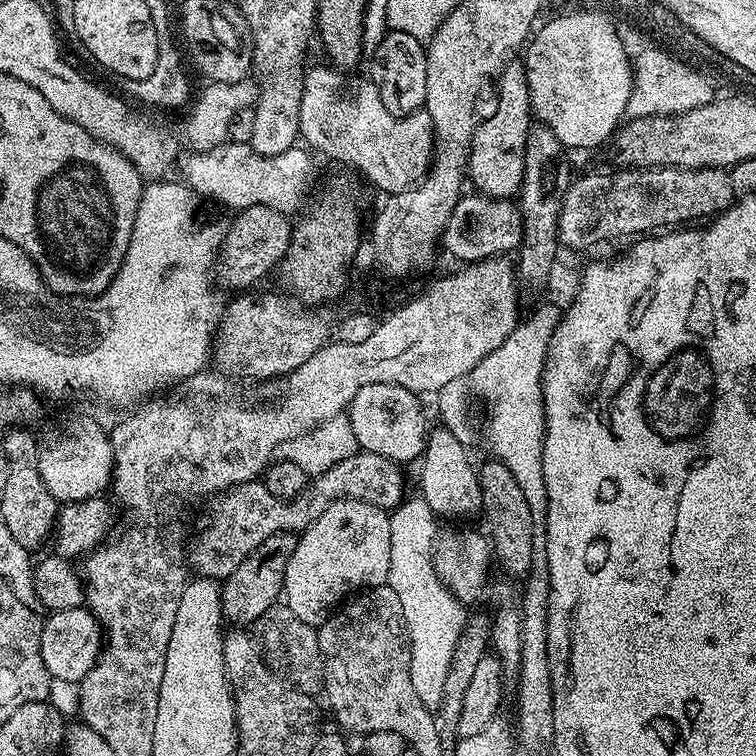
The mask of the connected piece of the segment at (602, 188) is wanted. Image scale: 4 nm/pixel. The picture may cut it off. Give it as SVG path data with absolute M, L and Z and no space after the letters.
M663 166L648 169L622 168L612 174L586 174L573 179L563 198L562 210L559 212L557 239L568 248L586 248L590 244L602 242L610 238L632 236L631 238L648 234L663 228L696 222L719 215L735 204L739 199L740 190L749 191L752 184L751 174L744 170L739 180L733 171L725 168L705 168L690 170L673 166Z

